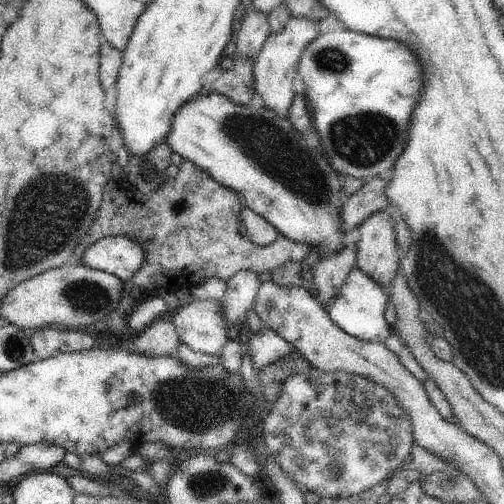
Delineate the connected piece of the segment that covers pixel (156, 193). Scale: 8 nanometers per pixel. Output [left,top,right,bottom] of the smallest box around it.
[69,160,312,339]

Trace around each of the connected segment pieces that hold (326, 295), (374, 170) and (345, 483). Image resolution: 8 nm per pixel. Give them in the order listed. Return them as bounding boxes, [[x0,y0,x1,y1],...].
[[313,234,357,314],[298,30,424,180],[262,367,414,498]]

